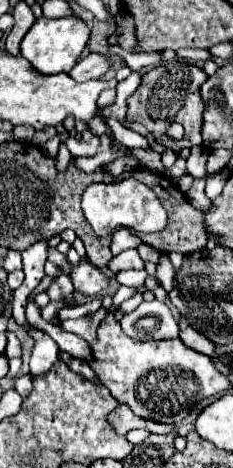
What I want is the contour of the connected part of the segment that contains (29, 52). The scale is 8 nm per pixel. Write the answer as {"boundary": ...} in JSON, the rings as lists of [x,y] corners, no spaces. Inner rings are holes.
{"boundary":[[[64,16],[64,18],[38,18],[36,24],[28,30],[20,44],[20,54],[38,70],[46,74],[68,72],[78,62],[86,42],[90,38],[90,28],[78,16]]]}

